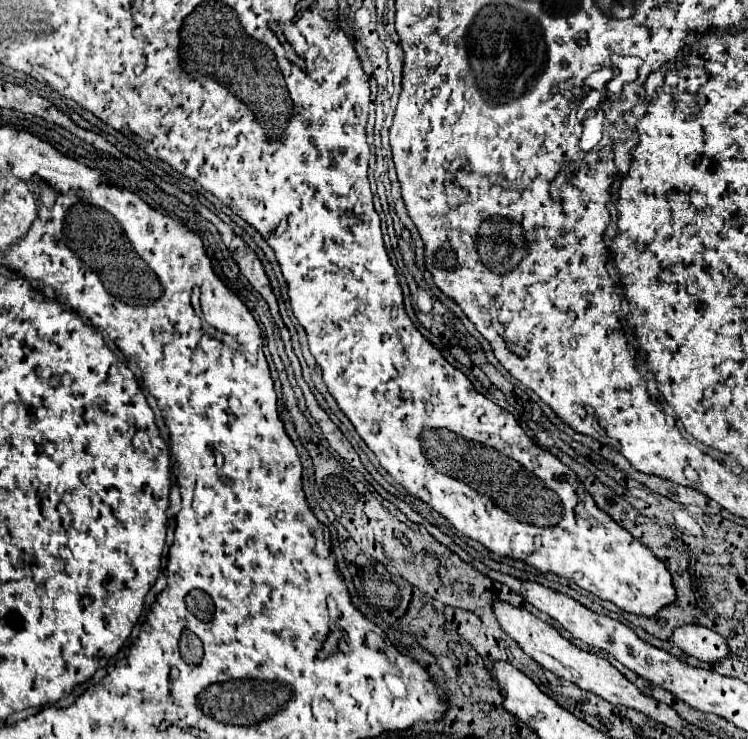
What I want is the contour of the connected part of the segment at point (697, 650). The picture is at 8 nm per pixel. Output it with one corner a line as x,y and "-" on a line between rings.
681,625
673,631
671,639
685,655
693,655
707,663
729,655
727,641
719,633
701,625

